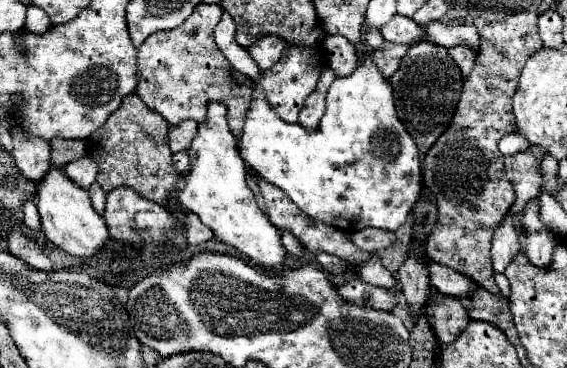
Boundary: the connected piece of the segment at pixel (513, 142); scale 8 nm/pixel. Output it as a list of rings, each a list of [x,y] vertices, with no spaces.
[[[511,133],[499,141],[499,151],[503,155],[515,155],[529,149],[531,149],[531,143],[525,137],[521,137],[521,133]]]

